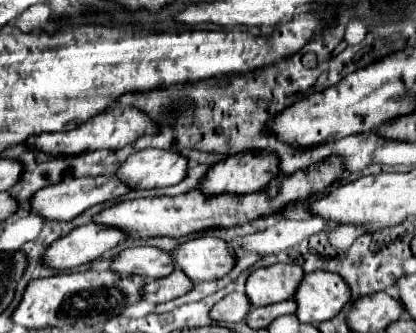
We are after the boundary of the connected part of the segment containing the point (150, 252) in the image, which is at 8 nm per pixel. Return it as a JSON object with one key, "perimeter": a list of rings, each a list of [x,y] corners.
{"perimeter":[[[131,247],[113,259],[113,271],[119,275],[143,275],[145,283],[167,277],[175,271],[175,261],[169,251],[157,247]]]}

